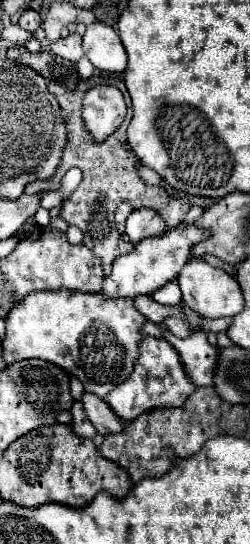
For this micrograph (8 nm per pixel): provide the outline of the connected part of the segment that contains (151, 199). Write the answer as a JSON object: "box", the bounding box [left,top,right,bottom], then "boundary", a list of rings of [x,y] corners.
{"box":[26,77,188,275],"boundary":[[[92,77],[92,79],[82,79],[80,81],[80,91],[64,91],[64,85],[60,87],[60,83],[50,83],[48,89],[50,93],[58,99],[62,111],[64,111],[64,119],[66,119],[66,129],[68,129],[68,143],[62,149],[62,161],[56,169],[56,173],[52,175],[52,179],[42,179],[42,181],[34,181],[26,187],[26,193],[36,193],[36,191],[46,191],[46,189],[56,189],[60,185],[62,175],[70,169],[70,167],[78,167],[80,171],[84,171],[82,183],[78,185],[78,189],[64,201],[62,205],[62,213],[60,217],[66,219],[70,225],[80,227],[80,231],[84,233],[84,245],[102,261],[102,271],[104,275],[108,275],[112,261],[120,255],[132,253],[134,245],[132,243],[124,243],[120,239],[118,229],[114,229],[114,211],[116,207],[126,201],[132,203],[136,209],[138,207],[148,207],[154,211],[164,211],[166,219],[174,219],[174,225],[178,225],[184,217],[184,213],[188,211],[188,203],[182,199],[170,199],[164,187],[152,187],[146,185],[136,169],[134,169],[134,155],[128,153],[122,145],[126,141],[126,125],[128,119],[118,127],[118,131],[114,131],[110,137],[106,137],[102,143],[96,143],[88,131],[84,131],[84,123],[82,123],[82,99],[86,95],[86,91],[94,85],[100,83],[112,83],[118,89],[124,89],[124,97],[126,101],[130,101],[130,95],[126,93],[124,81],[122,79],[114,79],[110,81],[110,77]]]}

